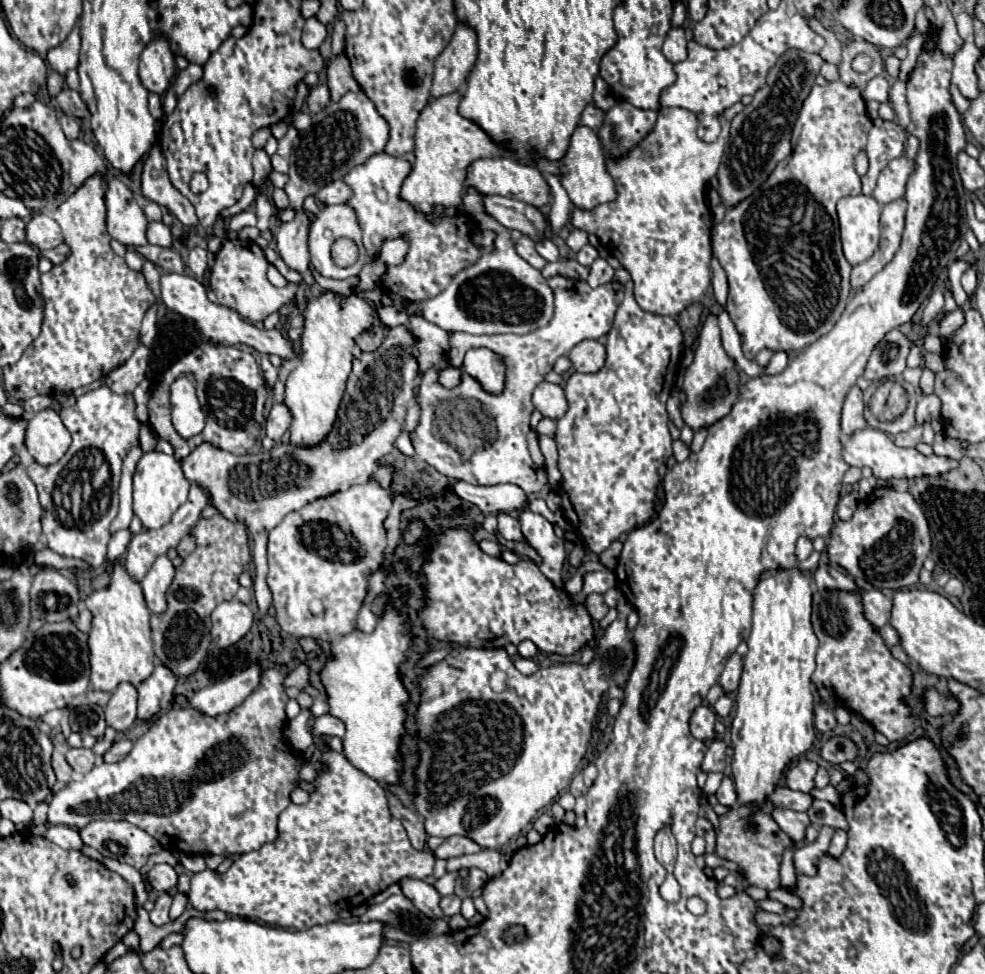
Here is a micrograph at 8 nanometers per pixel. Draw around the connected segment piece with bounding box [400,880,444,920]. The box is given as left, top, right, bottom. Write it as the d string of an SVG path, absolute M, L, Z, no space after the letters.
M402 880L400 882L402 892L414 902L414 906L428 916L430 920L440 920L444 918L444 912L440 908L440 896L434 890L434 886L422 882L422 880Z

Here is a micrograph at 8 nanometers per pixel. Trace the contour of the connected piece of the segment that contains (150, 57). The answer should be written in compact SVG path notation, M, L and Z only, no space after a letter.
M164 38L152 40L140 54L140 80L148 92L164 96L176 74L174 54Z

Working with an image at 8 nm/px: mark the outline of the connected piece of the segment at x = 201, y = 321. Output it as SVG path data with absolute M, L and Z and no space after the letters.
M162 274L160 276L160 298L162 302L172 310L178 312L180 316L186 316L190 320L196 322L196 326L202 330L202 334L212 340L214 344L224 344L224 346L238 346L238 344L246 344L254 350L258 350L260 354L278 354L280 358L294 358L294 350L292 344L286 336L282 336L278 330L260 330L254 324L246 322L234 308L228 308L224 304L214 304L208 300L206 296L206 286L200 284L198 280L194 280L188 274Z

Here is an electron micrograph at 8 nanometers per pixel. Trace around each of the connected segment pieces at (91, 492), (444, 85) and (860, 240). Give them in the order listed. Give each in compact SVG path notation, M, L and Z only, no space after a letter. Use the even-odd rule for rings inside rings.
M108 386L86 392L74 406L60 410L62 422L72 434L72 446L62 460L50 466L32 462L28 476L38 488L42 504L42 532L48 548L100 568L106 562L110 524L118 514L118 482L126 454L136 448L140 422L132 394L114 394ZM102 472L106 472L102 476Z
M458 24L450 44L434 62L432 98L440 98L452 92L460 92L466 84L466 76L476 62L476 34L466 24Z
M846 196L838 202L840 240L846 260L856 266L868 260L880 240L880 204L872 196Z

